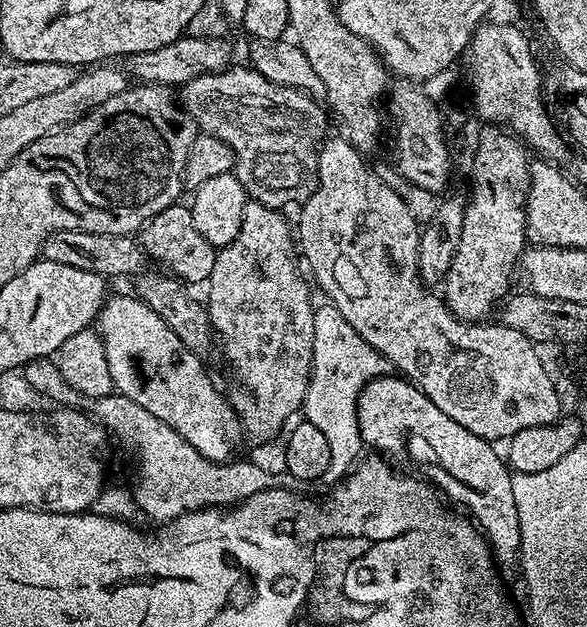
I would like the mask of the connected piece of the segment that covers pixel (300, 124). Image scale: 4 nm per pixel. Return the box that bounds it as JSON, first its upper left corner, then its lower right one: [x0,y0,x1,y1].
[179,66,328,209]

